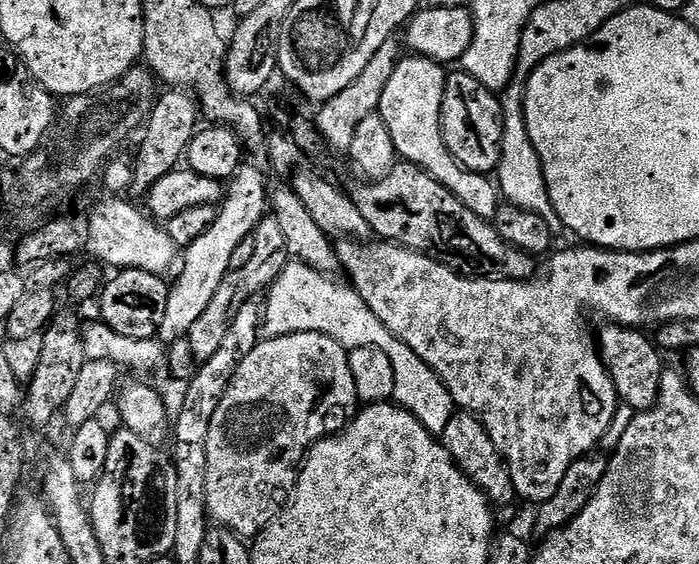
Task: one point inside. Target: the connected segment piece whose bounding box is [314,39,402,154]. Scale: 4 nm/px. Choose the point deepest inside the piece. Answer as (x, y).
(339, 116)

